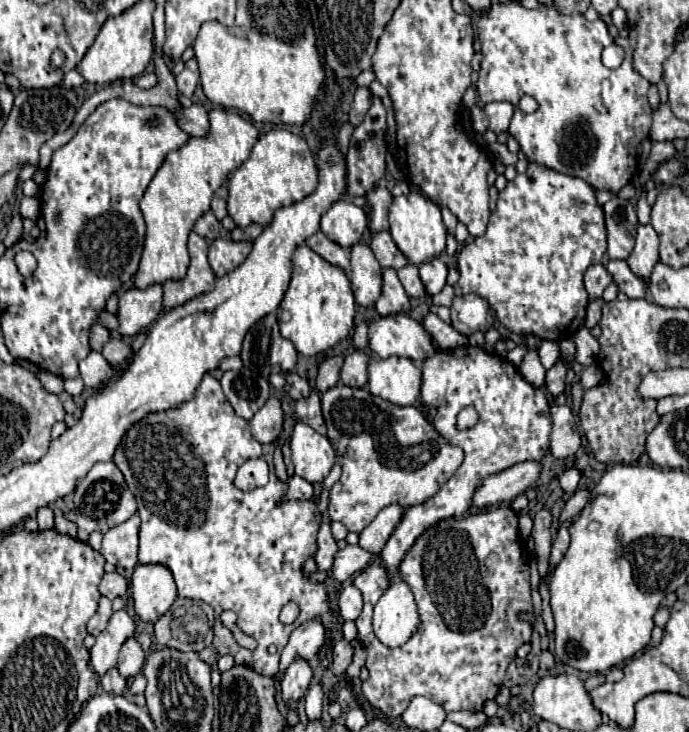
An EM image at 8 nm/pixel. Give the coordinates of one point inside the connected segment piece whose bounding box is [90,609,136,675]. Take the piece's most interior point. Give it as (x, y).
(103, 655)

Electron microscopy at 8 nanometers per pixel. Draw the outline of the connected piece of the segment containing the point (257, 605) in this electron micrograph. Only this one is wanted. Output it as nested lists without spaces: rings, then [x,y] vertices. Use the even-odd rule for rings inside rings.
[[[204,375],[202,383],[200,383],[200,387],[198,387],[198,391],[196,391],[194,401],[184,403],[184,405],[178,407],[178,409],[170,409],[170,411],[164,411],[164,413],[152,413],[152,415],[148,415],[146,419],[138,421],[138,423],[126,433],[126,437],[122,439],[122,443],[118,445],[118,449],[116,449],[116,453],[114,453],[114,463],[116,463],[118,469],[122,471],[126,483],[128,483],[128,489],[134,493],[136,501],[138,501],[138,515],[140,515],[140,519],[142,519],[138,563],[142,563],[142,565],[150,565],[150,563],[152,563],[152,565],[164,565],[164,567],[168,567],[168,569],[172,571],[172,575],[174,575],[174,581],[176,581],[176,587],[178,587],[178,597],[186,597],[186,599],[194,599],[194,601],[206,601],[208,605],[212,605],[214,611],[216,611],[216,623],[214,623],[214,641],[212,641],[210,647],[214,649],[214,653],[216,653],[216,655],[232,655],[236,665],[246,665],[246,667],[254,669],[256,673],[260,673],[260,675],[264,675],[264,677],[274,677],[274,675],[276,675],[280,653],[282,653],[284,645],[288,643],[290,633],[292,633],[296,627],[300,627],[302,623],[306,623],[306,621],[320,621],[320,623],[324,625],[324,629],[326,629],[326,643],[324,643],[324,647],[320,649],[320,655],[322,655],[322,657],[326,655],[326,647],[330,647],[330,641],[334,639],[334,631],[336,631],[334,609],[330,607],[330,601],[328,601],[328,587],[326,587],[324,583],[320,583],[320,581],[312,581],[310,575],[304,571],[306,559],[312,557],[312,555],[316,553],[316,549],[318,549],[316,537],[318,537],[318,529],[320,529],[320,523],[322,523],[322,515],[318,513],[318,507],[316,507],[316,501],[314,501],[314,499],[308,499],[308,501],[306,501],[306,499],[302,499],[302,501],[288,501],[288,503],[284,503],[282,507],[278,507],[278,501],[286,495],[286,483],[282,483],[282,481],[276,477],[276,473],[274,473],[274,463],[272,463],[272,455],[274,455],[274,443],[262,445],[262,443],[258,443],[258,441],[252,437],[250,421],[246,421],[246,419],[242,419],[242,417],[236,417],[232,405],[228,405],[228,399],[224,397],[224,393],[222,393],[222,389],[220,389],[220,383],[218,383],[212,375]],[[250,457],[262,457],[262,459],[266,459],[266,463],[270,465],[270,481],[268,481],[266,487],[260,487],[260,489],[254,489],[254,491],[240,491],[240,489],[234,487],[232,481],[234,481],[234,475],[236,475],[238,467],[240,467],[246,459],[250,459]],[[290,601],[294,601],[294,603],[300,607],[300,617],[298,617],[292,625],[284,625],[284,623],[280,623],[278,615],[280,615],[282,607],[284,607],[286,603],[290,603]],[[224,609],[230,609],[230,611],[234,611],[234,613],[238,615],[238,627],[240,627],[246,635],[254,637],[262,649],[248,651],[248,649],[242,649],[242,647],[234,641],[232,631],[226,629],[226,627],[222,625],[222,621],[220,621],[220,613],[222,613]]]

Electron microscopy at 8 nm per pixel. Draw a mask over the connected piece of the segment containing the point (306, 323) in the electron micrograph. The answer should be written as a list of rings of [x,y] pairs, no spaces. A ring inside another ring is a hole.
[[[308,245],[296,247],[292,267],[290,287],[278,307],[278,325],[282,337],[292,341],[298,353],[312,357],[348,337],[354,327],[356,301],[346,273],[324,261]]]

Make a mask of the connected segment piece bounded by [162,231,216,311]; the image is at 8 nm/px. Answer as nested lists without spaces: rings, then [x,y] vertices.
[[[194,231],[188,239],[188,253],[190,253],[190,267],[186,273],[186,279],[178,283],[166,283],[164,285],[164,311],[170,311],[178,305],[184,305],[208,291],[214,289],[214,273],[208,265],[208,243]]]

